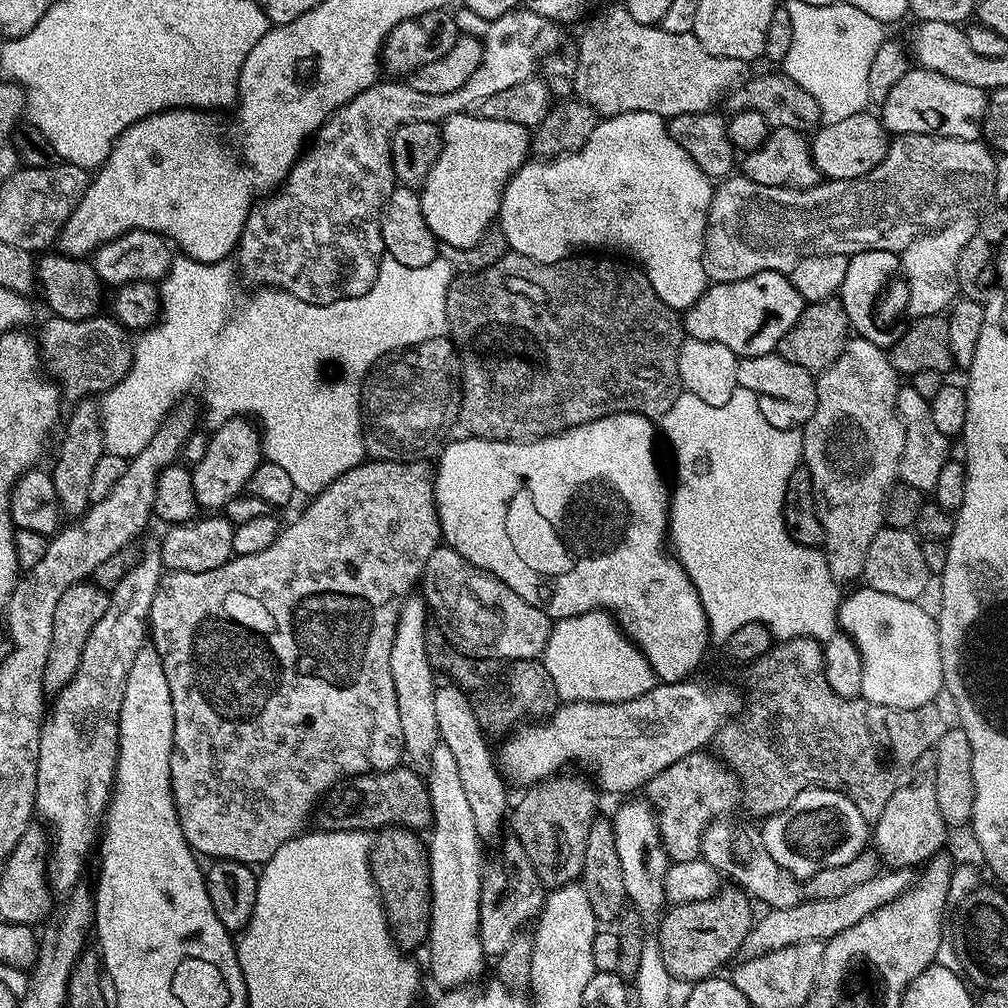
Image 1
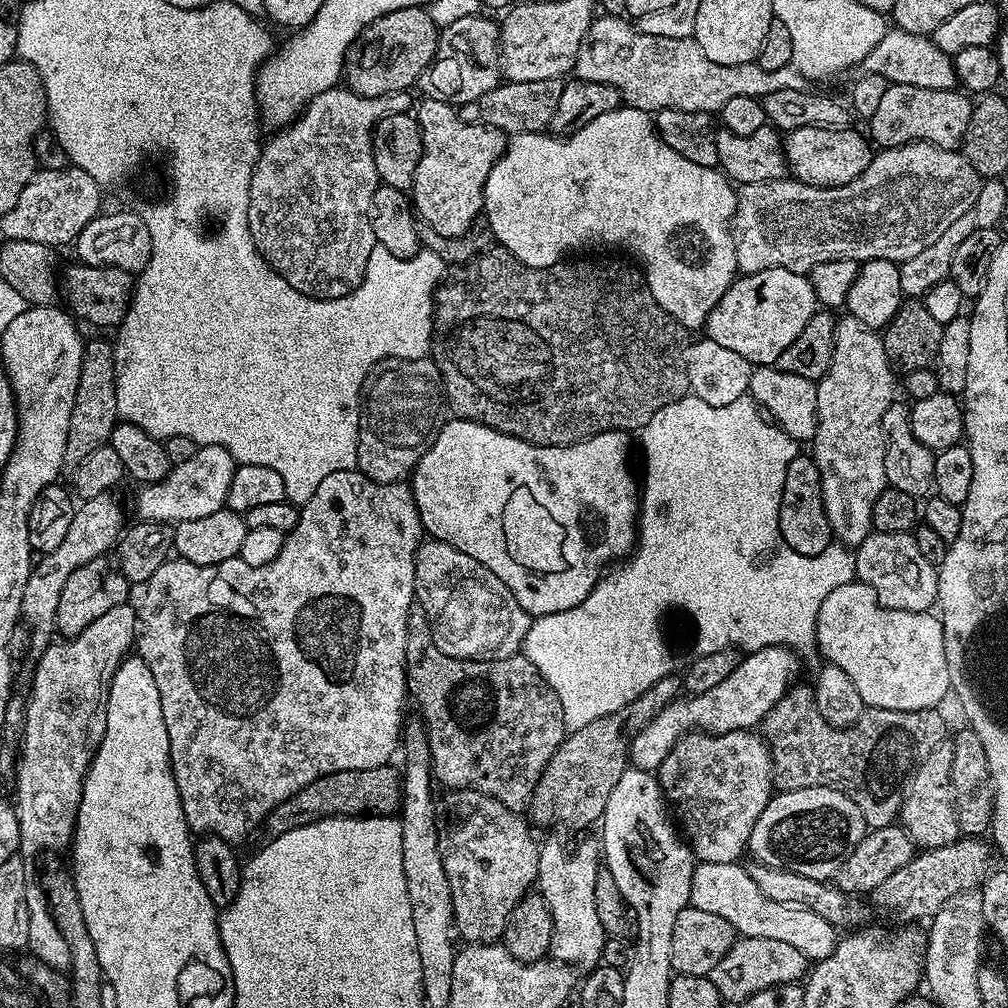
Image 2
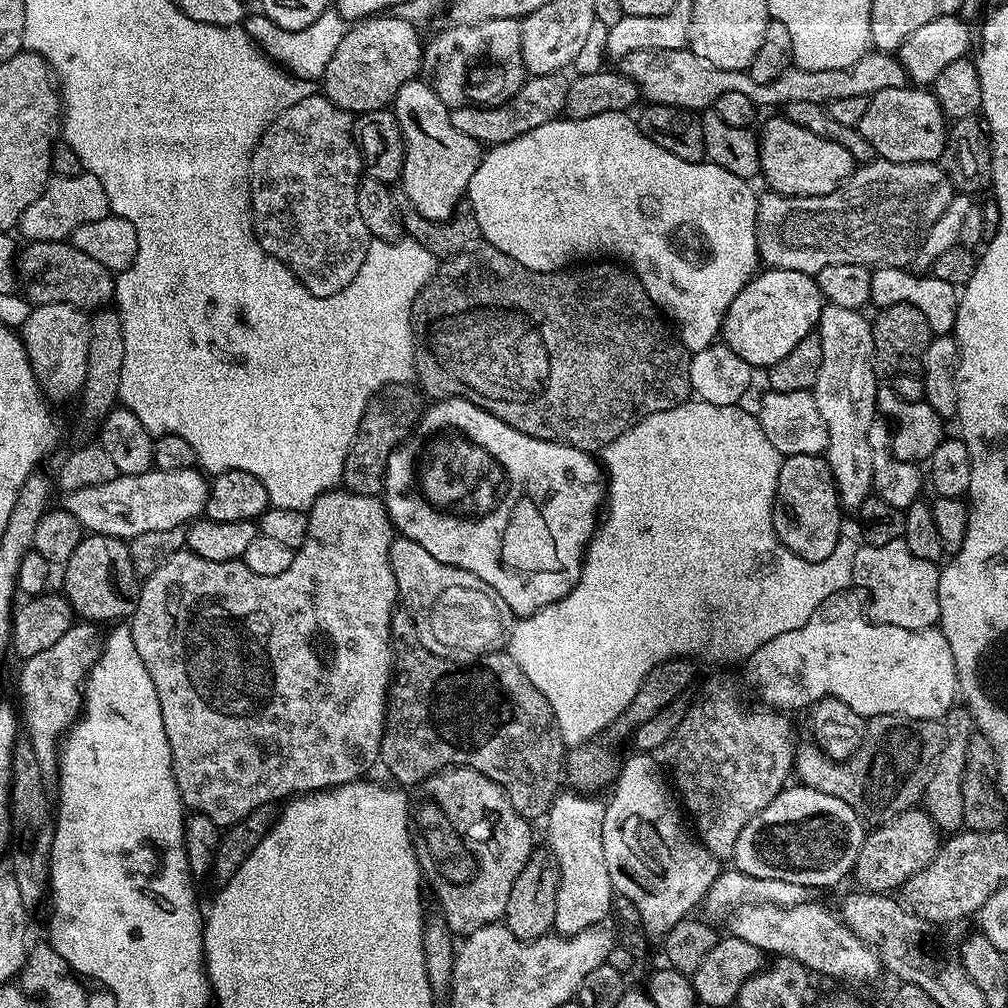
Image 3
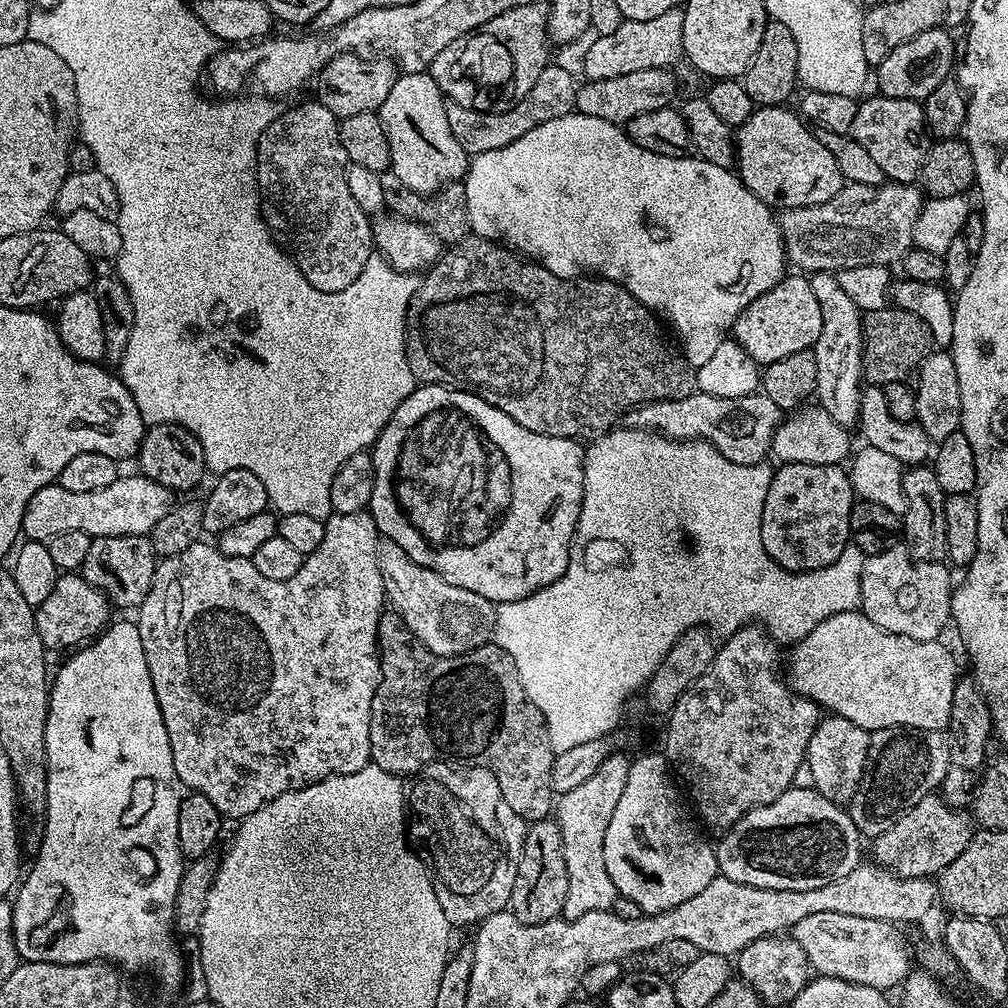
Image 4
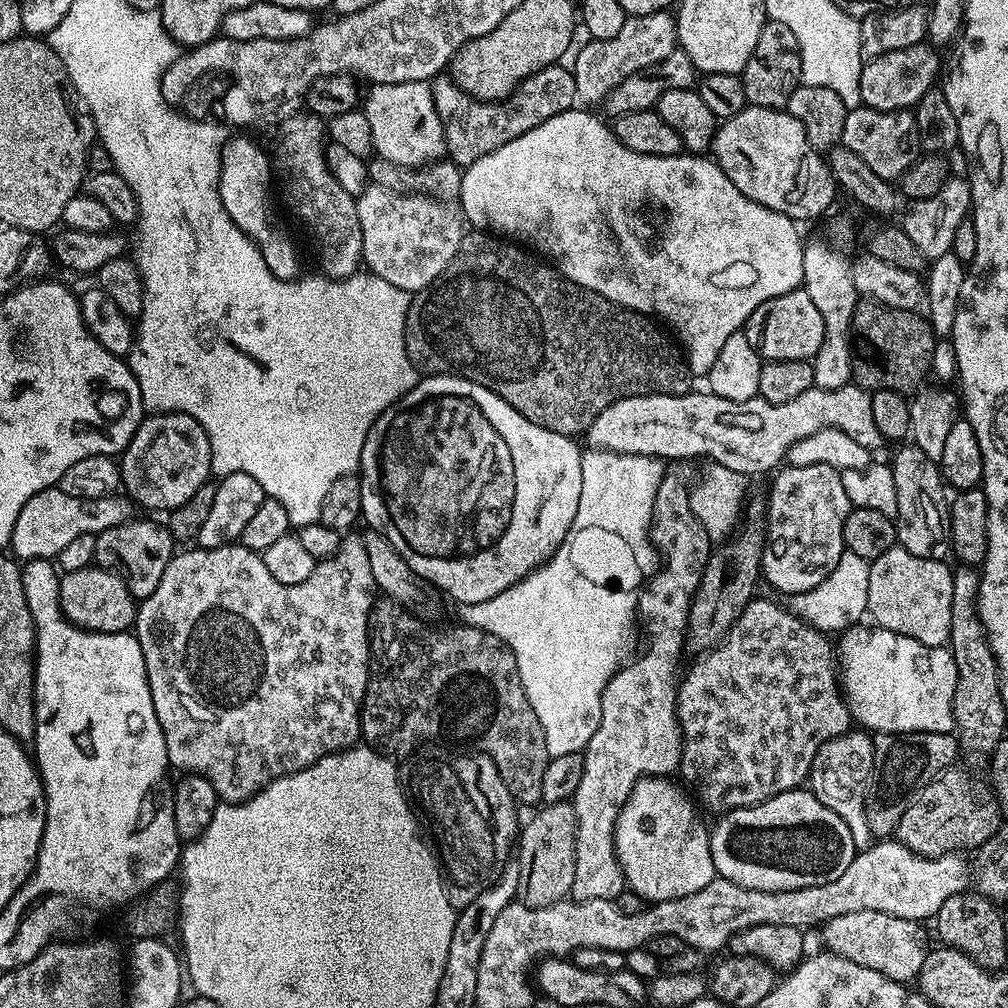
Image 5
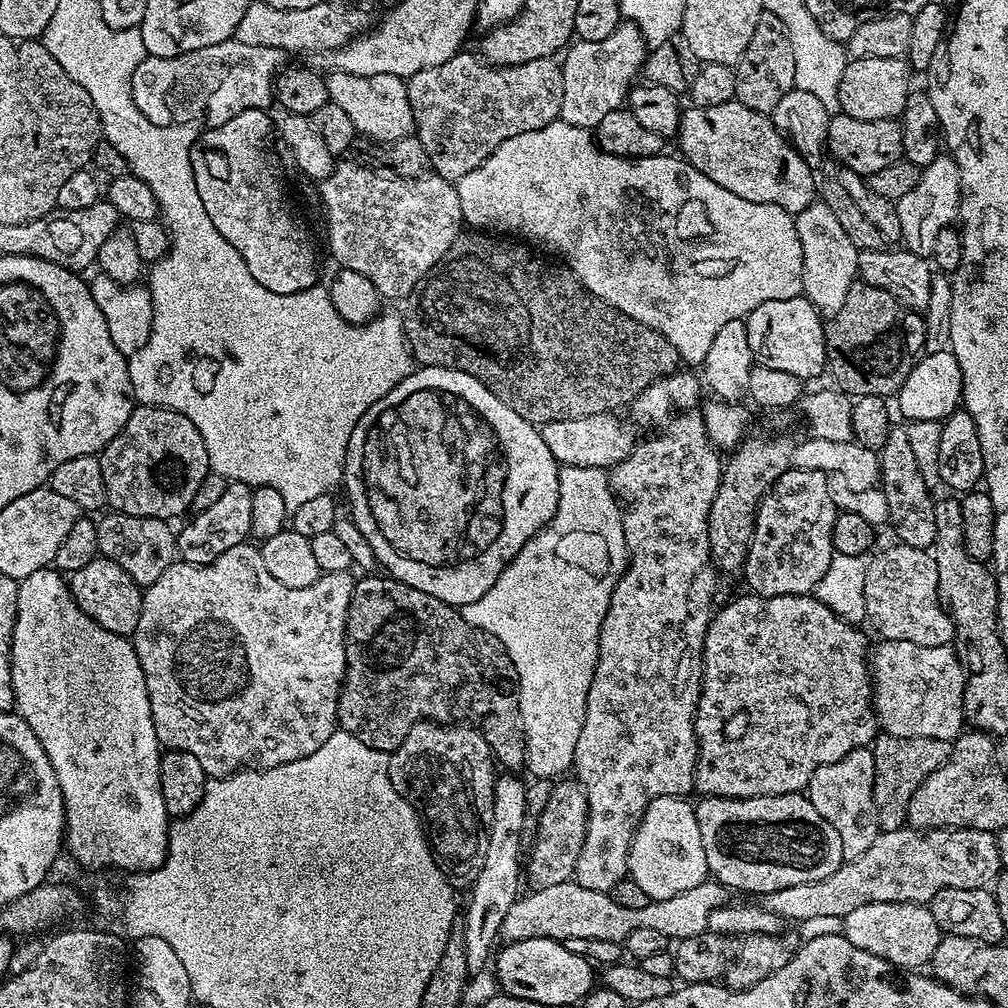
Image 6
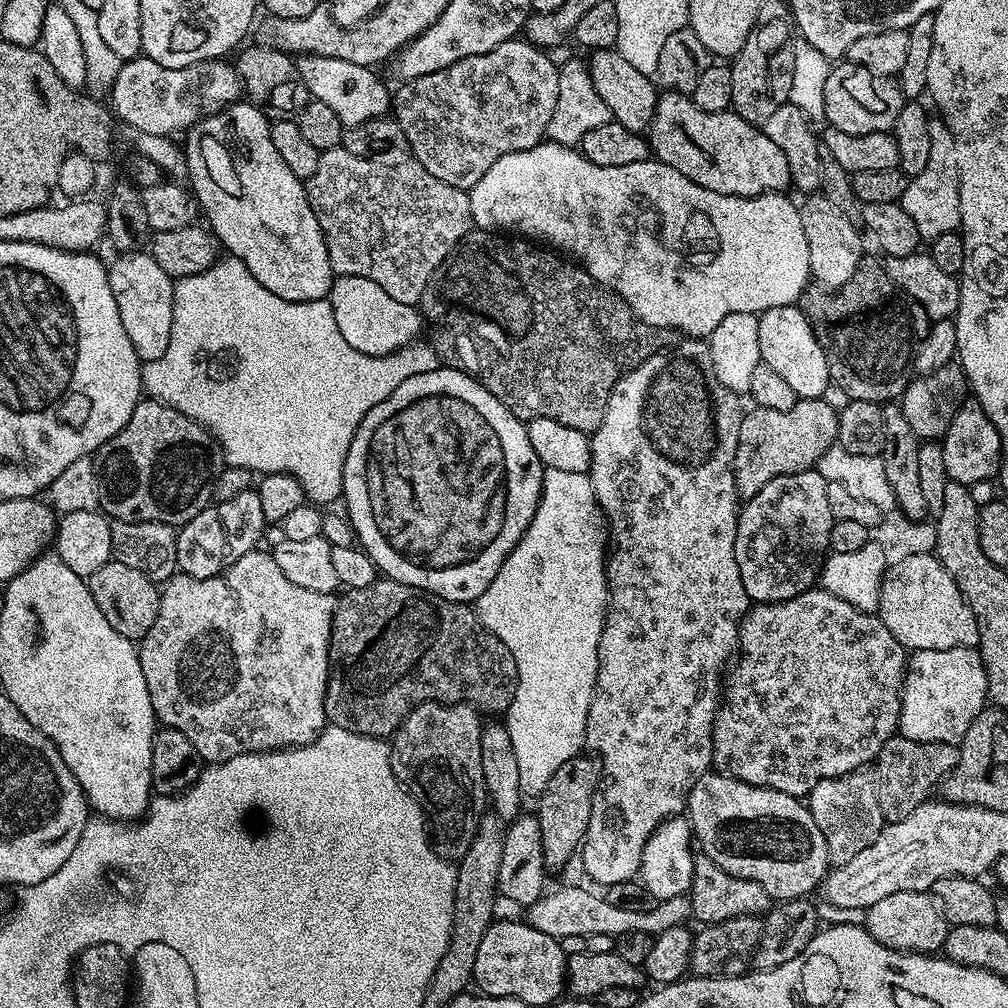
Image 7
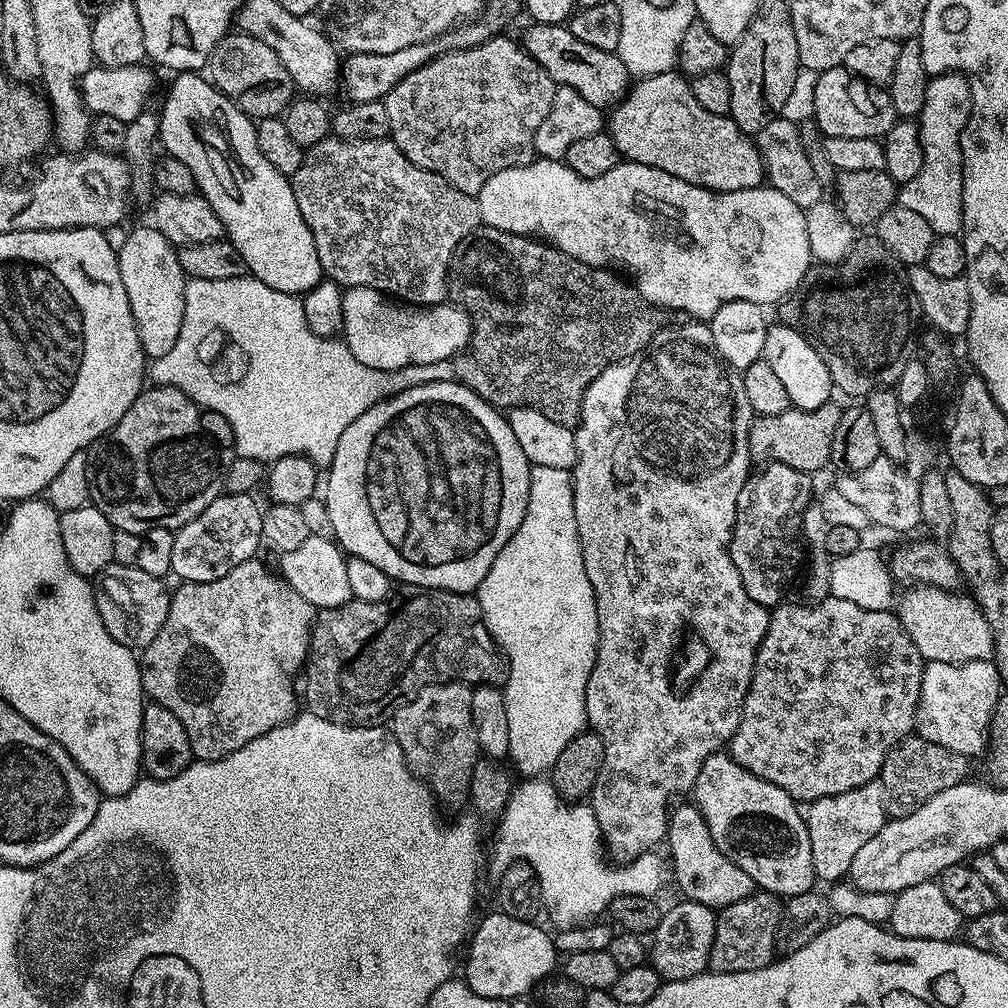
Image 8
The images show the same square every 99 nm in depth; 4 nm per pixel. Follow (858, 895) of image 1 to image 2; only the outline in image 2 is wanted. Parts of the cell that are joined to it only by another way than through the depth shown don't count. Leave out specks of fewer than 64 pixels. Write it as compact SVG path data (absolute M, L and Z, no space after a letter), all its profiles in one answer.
M961 838L944 847L923 849L913 855L902 870L890 874L882 886L870 893L873 900L884 912L901 912L904 916L931 919L938 909L954 895L975 891L988 877L992 864L993 849L980 838Z

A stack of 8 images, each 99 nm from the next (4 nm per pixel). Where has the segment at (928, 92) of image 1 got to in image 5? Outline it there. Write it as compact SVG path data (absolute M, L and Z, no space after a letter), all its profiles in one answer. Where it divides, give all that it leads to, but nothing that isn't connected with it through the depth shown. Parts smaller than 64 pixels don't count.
M857 106L848 109L846 118L842 122L842 132L839 143L846 150L854 150L874 174L883 180L897 181L908 167L918 159L918 133L916 118L911 111L883 112Z

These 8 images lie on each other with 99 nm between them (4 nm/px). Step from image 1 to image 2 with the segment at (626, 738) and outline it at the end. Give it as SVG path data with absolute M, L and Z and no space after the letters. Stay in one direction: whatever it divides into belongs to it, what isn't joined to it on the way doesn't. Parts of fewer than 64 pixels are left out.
M759 648L757 652L747 653L741 659L738 667L727 678L722 678L722 682L718 682L718 686L706 690L706 694L685 695L683 698L672 700L642 731L632 736L631 763L635 767L645 770L659 769L666 754L670 754L670 750L674 750L676 743L687 732L742 732L755 729L767 716L768 711L793 687L794 681L792 679L795 678L796 671L800 668L796 656L797 653L791 648Z

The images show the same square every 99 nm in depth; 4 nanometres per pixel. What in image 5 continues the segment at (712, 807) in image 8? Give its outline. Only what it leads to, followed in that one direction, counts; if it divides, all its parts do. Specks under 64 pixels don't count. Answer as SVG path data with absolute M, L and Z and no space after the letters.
M803 787L749 808L725 812L717 820L708 838L716 875L750 890L781 892L834 882L846 874L846 866L858 851L846 822Z

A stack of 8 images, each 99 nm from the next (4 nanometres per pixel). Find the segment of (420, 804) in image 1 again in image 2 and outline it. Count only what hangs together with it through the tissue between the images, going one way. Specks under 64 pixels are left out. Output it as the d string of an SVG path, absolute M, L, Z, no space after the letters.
M391 765L372 767L364 771L336 771L322 775L310 786L303 787L286 802L280 803L270 812L262 825L267 839L288 834L298 826L330 816L393 815L402 804L402 780L399 771Z

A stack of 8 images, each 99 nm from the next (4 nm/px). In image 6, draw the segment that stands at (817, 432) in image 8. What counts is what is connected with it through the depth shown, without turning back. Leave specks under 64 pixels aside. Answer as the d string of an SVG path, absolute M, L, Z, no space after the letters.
M752 434L740 441L735 451L729 455L733 455L729 460L727 457L723 461L718 494L714 494L714 502L708 511L708 537L712 547L712 563L721 573L739 573L743 569L744 559L748 556L748 547L754 534L756 512L761 502L764 501L764 495L774 486L774 482L778 482L778 478L782 478L782 474L792 467L792 455L795 449L794 440L788 436L755 436Z

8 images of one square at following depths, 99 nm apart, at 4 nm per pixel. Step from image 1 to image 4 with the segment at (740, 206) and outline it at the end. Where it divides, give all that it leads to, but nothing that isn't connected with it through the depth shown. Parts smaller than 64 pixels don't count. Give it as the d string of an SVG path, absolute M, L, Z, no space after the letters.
M885 182L878 186L862 186L845 183L830 202L822 202L805 208L786 208L779 213L780 237L784 243L784 255L789 261L797 264L797 269L805 273L830 272L837 273L850 266L866 266L867 264L883 264L901 261L913 247L912 235L914 222L918 222L918 214L922 207L922 192L915 183L897 184Z

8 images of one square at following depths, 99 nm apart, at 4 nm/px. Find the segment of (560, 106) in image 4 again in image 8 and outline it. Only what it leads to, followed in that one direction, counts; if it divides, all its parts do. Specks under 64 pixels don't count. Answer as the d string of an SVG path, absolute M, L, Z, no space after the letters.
M508 34L494 36L491 40L482 42L478 46L470 46L466 50L444 52L441 56L435 56L430 63L422 65L418 70L406 74L406 78L402 78L402 82L398 82L398 86L394 86L394 90L390 90L390 94L383 99L389 118L388 136L396 143L400 153L410 162L414 162L414 166L418 166L422 170L430 170L434 174L446 178L446 182L450 182L466 195L477 197L480 195L482 186L494 174L507 168L517 168L520 164L532 163L536 151L534 134L538 134L538 126L542 126L546 114L550 114L550 102L554 102L557 87L550 78L550 74L546 74L546 70L542 70L542 66L538 66L538 62L534 62L534 58L517 41L515 44Z

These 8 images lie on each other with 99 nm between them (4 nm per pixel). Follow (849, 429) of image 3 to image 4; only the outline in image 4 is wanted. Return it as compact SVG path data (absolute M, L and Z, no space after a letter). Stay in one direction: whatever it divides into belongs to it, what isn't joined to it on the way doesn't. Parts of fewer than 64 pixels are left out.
M813 272L810 276L814 298L818 298L818 306L822 306L822 334L818 334L814 351L818 362L818 386L816 387L815 399L819 407L834 418L834 422L843 426L852 426L860 418L860 393L864 380L864 330L862 327L862 313L854 302L838 286L838 280L830 272Z

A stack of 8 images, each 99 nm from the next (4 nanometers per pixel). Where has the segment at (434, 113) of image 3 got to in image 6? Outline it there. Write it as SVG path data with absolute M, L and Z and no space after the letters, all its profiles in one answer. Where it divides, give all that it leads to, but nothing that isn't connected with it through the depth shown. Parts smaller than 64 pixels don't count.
M328 72L326 79L329 101L342 106L342 110L350 114L350 122L354 122L361 137L369 136L369 141L389 146L398 139L413 135L416 118L412 113L407 83L401 77L394 74L359 76L345 72Z

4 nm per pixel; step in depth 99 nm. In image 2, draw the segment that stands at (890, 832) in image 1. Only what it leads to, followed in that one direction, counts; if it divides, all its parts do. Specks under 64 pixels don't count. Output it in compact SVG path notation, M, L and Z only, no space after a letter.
M951 743L934 746L934 750L930 750L930 754L922 758L922 762L912 773L904 793L904 801L900 803L899 827L903 828L905 834L921 849L944 847L961 839L962 833L958 826L958 814L950 782L953 764L954 750Z

